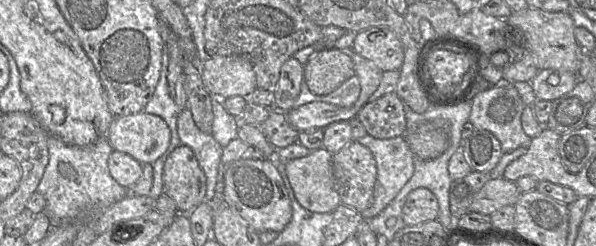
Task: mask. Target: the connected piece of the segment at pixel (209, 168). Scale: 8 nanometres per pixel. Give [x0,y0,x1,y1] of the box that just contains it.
[177,107,223,202]

